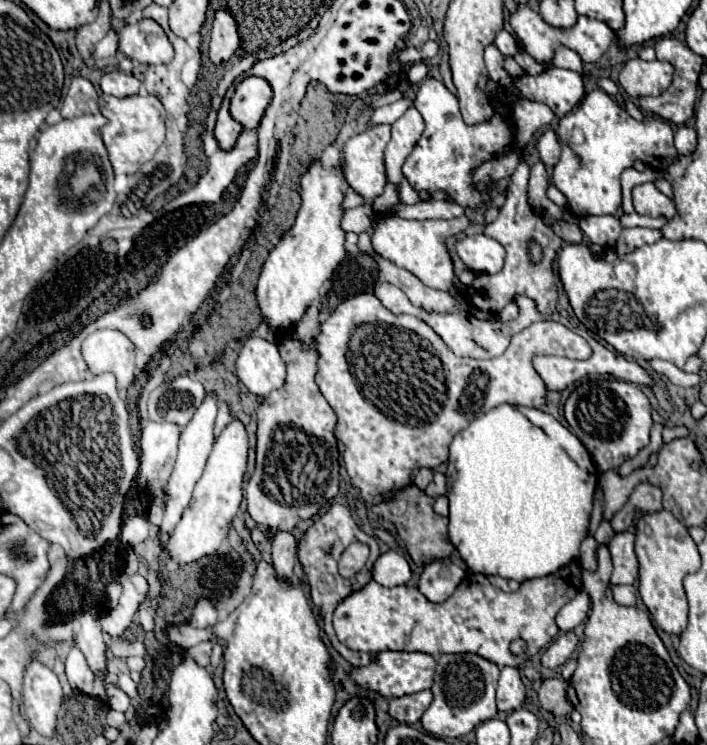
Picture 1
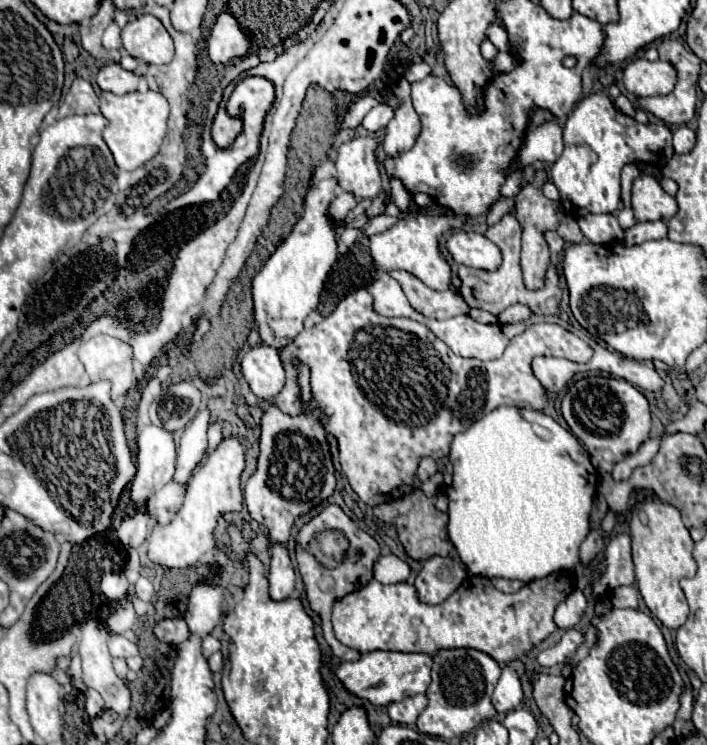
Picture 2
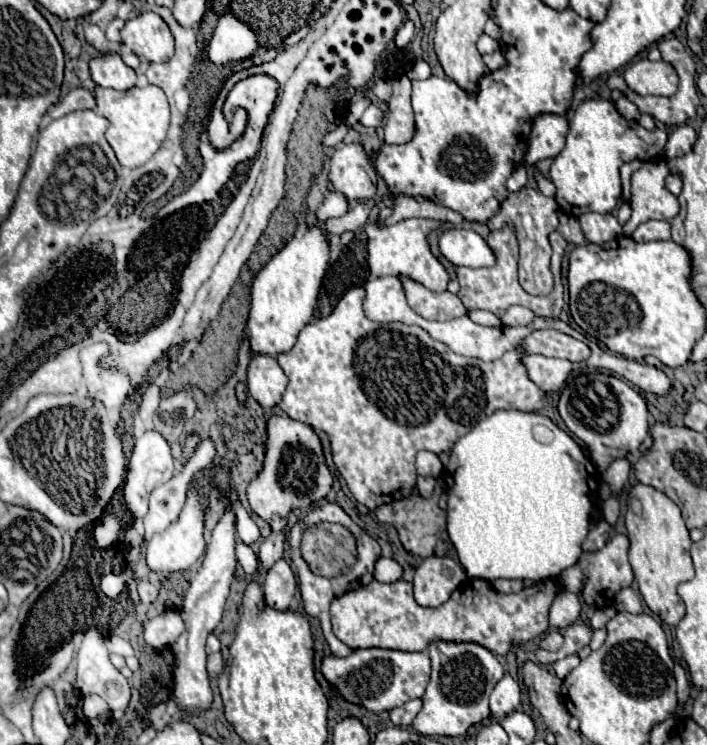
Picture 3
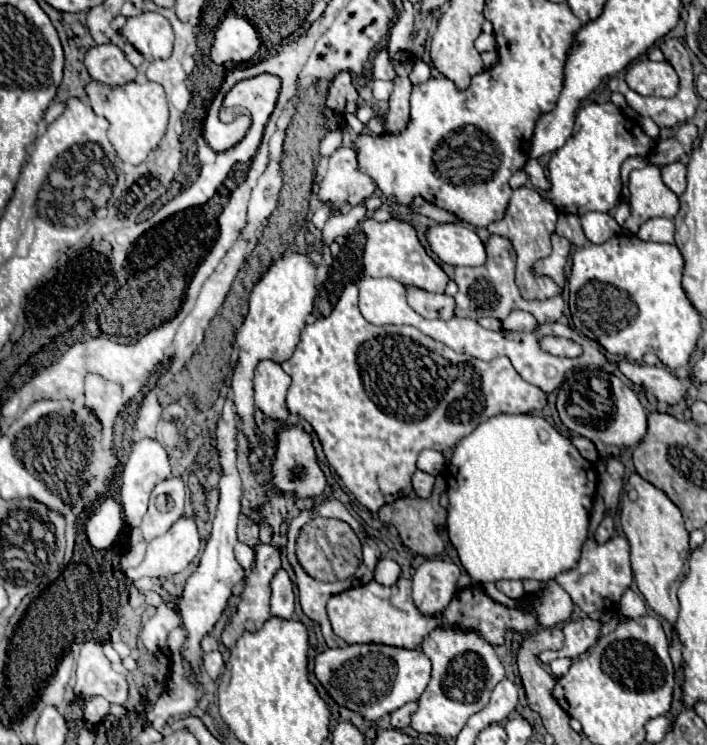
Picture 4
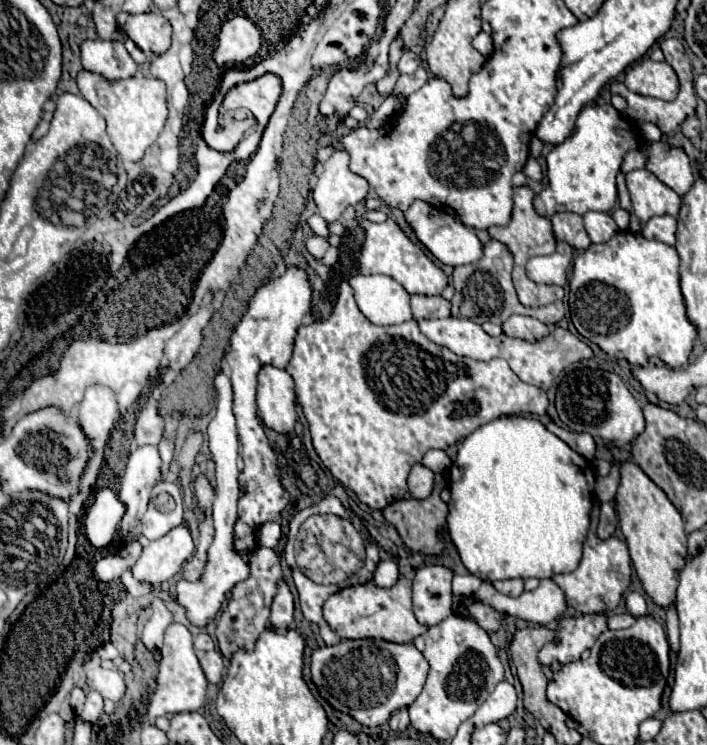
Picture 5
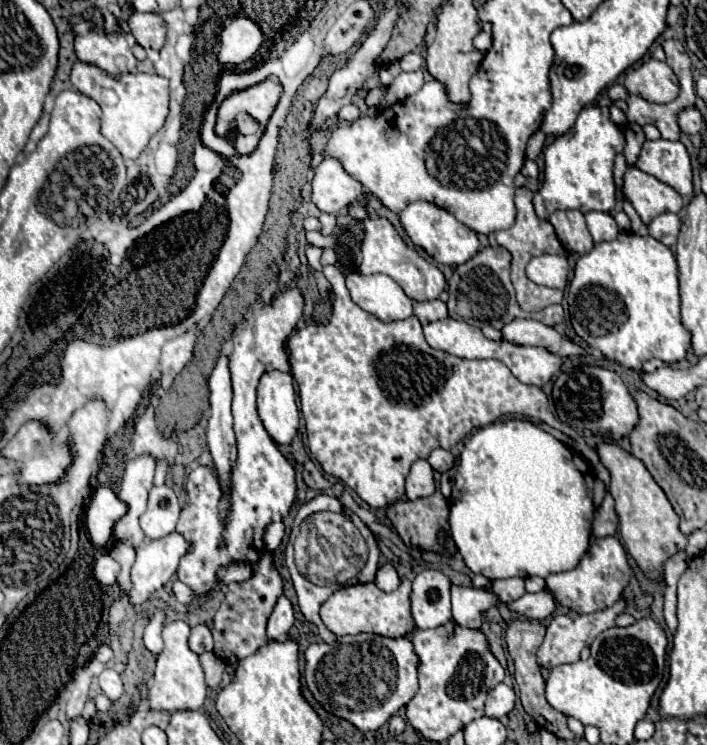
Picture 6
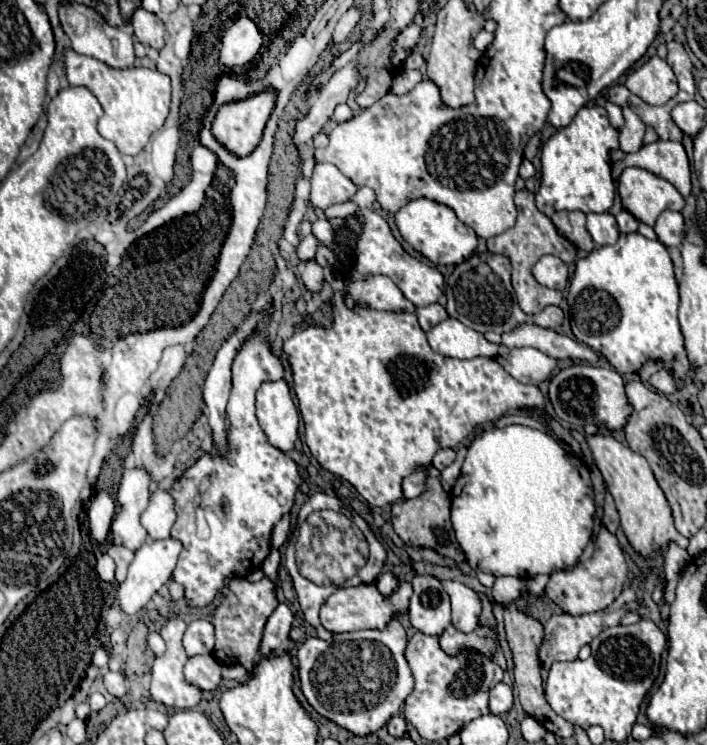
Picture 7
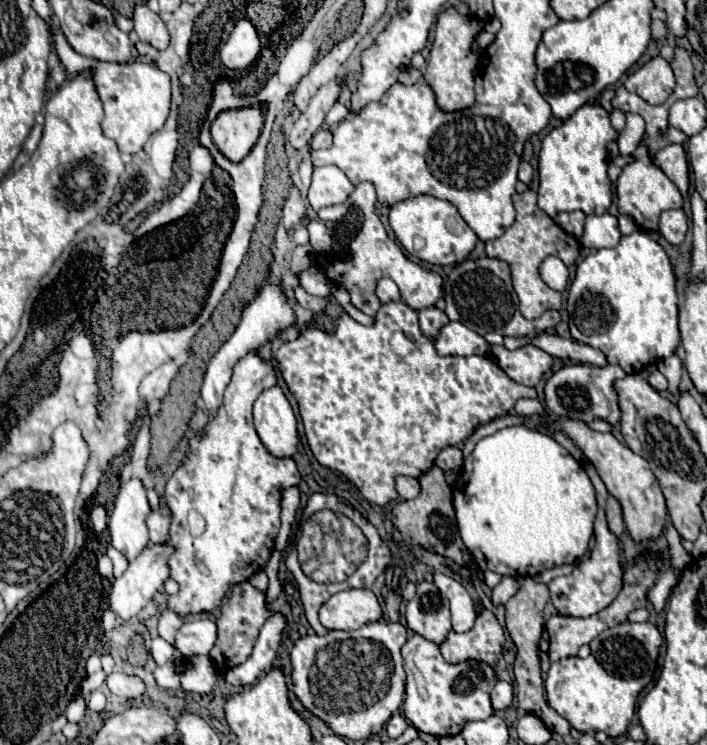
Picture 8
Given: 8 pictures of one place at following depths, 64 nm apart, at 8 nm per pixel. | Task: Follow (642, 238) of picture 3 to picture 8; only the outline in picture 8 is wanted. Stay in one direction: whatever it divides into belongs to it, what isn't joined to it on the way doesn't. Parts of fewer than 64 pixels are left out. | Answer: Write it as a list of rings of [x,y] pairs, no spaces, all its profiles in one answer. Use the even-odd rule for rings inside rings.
[[[682,208],[662,212],[662,216],[660,216],[660,236],[666,242],[670,242],[674,246],[682,244],[684,238],[686,238],[686,230],[688,230],[688,216],[684,214]]]

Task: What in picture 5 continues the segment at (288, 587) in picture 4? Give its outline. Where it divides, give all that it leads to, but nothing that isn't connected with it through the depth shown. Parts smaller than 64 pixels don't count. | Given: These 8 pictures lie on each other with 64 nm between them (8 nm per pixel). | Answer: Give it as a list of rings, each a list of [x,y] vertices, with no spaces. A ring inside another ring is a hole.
[[[282,580],[278,594],[274,596],[270,628],[272,630],[286,630],[286,628],[290,628],[292,620],[294,620],[294,602],[292,602],[292,594],[290,594],[286,582]]]

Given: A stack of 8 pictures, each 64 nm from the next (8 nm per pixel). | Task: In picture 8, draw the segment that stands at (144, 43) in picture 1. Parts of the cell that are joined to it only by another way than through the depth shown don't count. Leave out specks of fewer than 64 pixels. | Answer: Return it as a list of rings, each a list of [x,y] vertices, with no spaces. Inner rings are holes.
[[[140,4],[134,10],[134,32],[138,34],[138,38],[142,42],[152,44],[158,50],[166,50],[168,48],[170,36],[168,36],[166,24],[146,4]]]

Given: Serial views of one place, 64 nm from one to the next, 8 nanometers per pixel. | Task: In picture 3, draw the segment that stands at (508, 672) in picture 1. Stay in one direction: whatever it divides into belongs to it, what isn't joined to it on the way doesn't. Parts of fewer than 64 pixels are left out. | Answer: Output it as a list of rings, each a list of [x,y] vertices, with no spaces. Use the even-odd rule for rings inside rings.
[[[506,674],[494,688],[492,696],[490,696],[490,718],[500,720],[506,714],[514,712],[520,704],[520,686],[518,682]]]

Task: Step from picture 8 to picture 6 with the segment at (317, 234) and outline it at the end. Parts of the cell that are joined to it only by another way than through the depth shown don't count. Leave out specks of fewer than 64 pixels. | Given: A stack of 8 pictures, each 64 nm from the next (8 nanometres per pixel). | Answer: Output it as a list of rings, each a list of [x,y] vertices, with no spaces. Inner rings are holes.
[[[322,160],[312,178],[312,202],[318,210],[322,210],[320,234],[332,236],[340,210],[344,210],[352,202],[358,202],[360,196],[362,184],[358,180],[352,180],[352,176],[348,176],[344,168],[340,168],[338,160]]]

